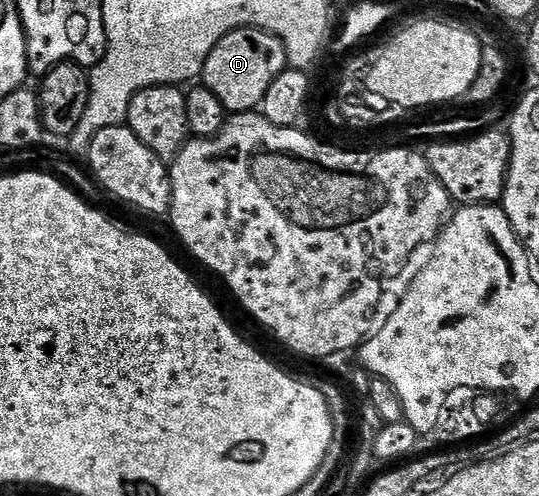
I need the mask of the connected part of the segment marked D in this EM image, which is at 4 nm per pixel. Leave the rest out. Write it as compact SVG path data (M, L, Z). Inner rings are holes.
M244 28L229 32L215 45L213 52L209 52L203 65L201 82L209 88L209 92L213 92L213 96L217 96L217 100L221 100L221 104L228 112L245 114L259 107L265 92L269 92L269 84L273 84L273 80L277 80L277 76L281 76L281 72L286 69L288 69L287 53L278 36L264 30Z

